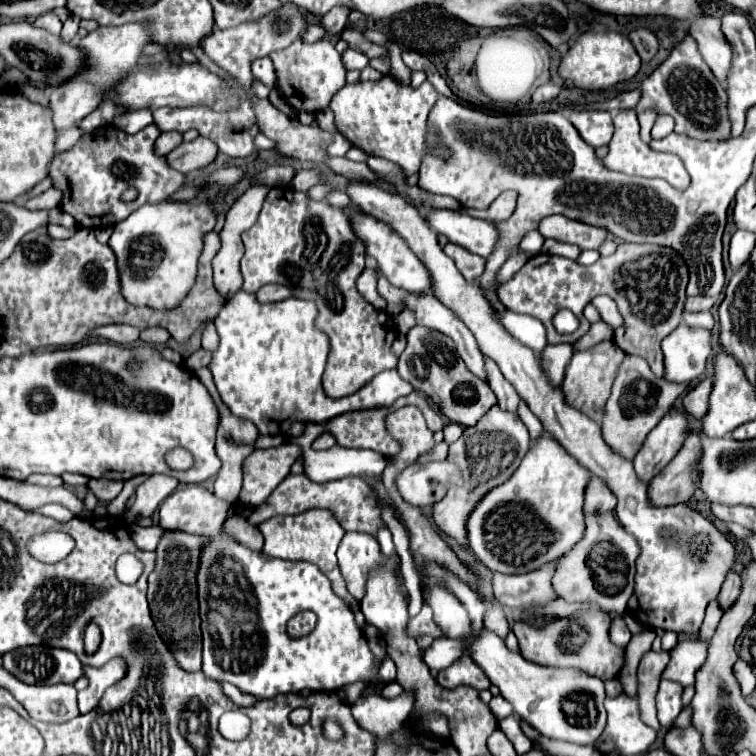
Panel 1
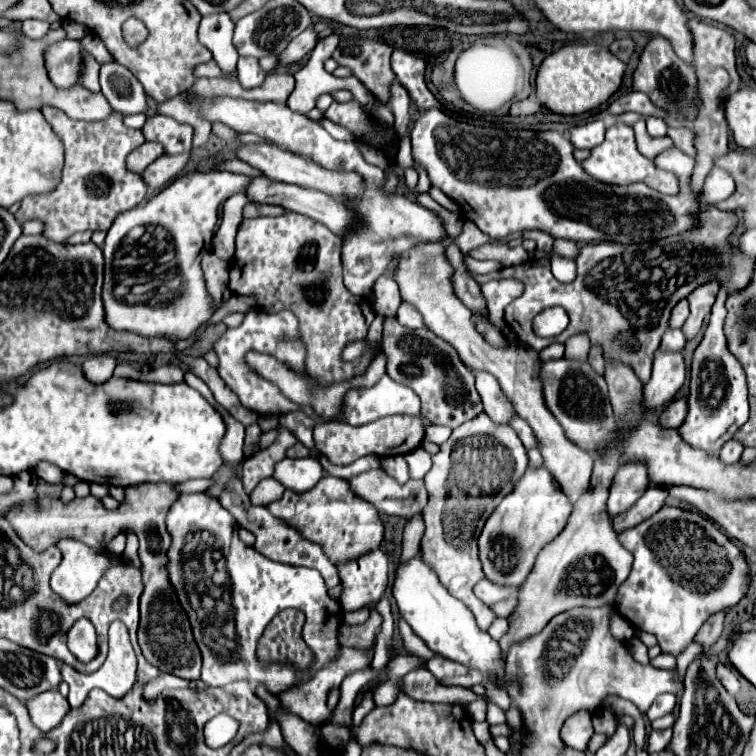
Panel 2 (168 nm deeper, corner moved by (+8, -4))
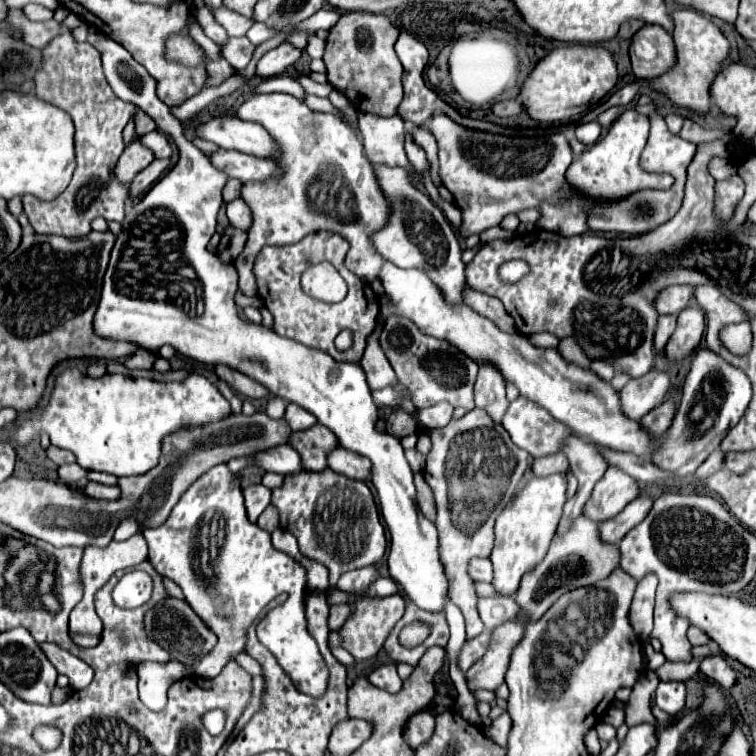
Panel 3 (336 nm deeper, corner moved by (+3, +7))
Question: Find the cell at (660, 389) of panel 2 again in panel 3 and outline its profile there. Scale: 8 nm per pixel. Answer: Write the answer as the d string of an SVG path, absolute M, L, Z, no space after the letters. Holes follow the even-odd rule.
M651 370L641 378L629 380L619 392L621 410L631 420L641 420L649 410L663 402L663 396L669 388L669 376L659 370Z

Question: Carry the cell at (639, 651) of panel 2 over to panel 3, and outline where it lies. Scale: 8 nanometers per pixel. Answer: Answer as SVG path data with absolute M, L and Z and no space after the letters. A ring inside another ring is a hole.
M647 644L645 646L645 664L647 664L647 668L651 668L651 670L655 670L655 668L659 668L661 664L665 664L665 656L663 656L662 652L657 652Z

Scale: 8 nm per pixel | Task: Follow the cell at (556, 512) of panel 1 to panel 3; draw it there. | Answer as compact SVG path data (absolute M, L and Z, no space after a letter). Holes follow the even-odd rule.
M553 474L547 478L535 476L525 490L517 496L513 504L509 504L495 522L495 546L489 556L493 562L493 588L501 596L513 596L519 588L521 576L531 572L545 556L553 534L557 530L557 522L563 512L567 480L565 474Z

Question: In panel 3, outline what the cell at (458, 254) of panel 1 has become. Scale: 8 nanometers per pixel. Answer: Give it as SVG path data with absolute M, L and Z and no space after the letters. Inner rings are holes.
M481 366L475 382L475 406L483 408L495 422L501 422L509 400L505 398L505 382L491 366Z

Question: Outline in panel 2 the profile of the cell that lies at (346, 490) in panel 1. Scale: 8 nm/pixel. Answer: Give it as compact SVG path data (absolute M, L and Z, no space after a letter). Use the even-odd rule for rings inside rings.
M326 475L324 479L320 479L320 483L316 483L316 487L306 493L294 493L286 489L282 499L268 505L268 511L298 529L306 539L322 543L326 555L334 565L356 559L362 553L376 549L384 539L384 525L376 507L356 497L348 483L338 477Z

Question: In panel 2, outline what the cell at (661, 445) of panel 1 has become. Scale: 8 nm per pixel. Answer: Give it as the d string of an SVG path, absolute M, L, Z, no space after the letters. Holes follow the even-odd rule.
M630 461L622 465L612 481L610 497L608 497L608 515L614 517L626 511L630 505L636 503L644 495L650 485L650 475L646 463Z

